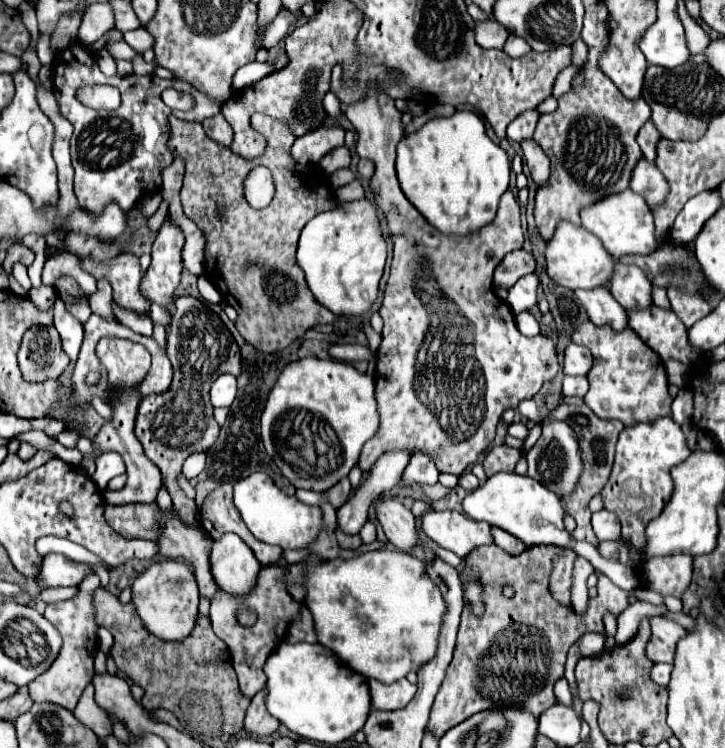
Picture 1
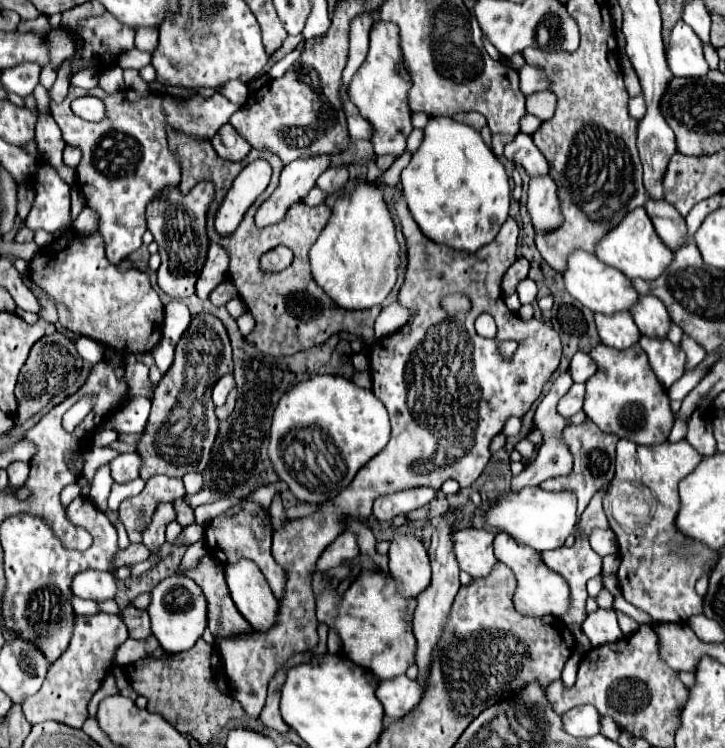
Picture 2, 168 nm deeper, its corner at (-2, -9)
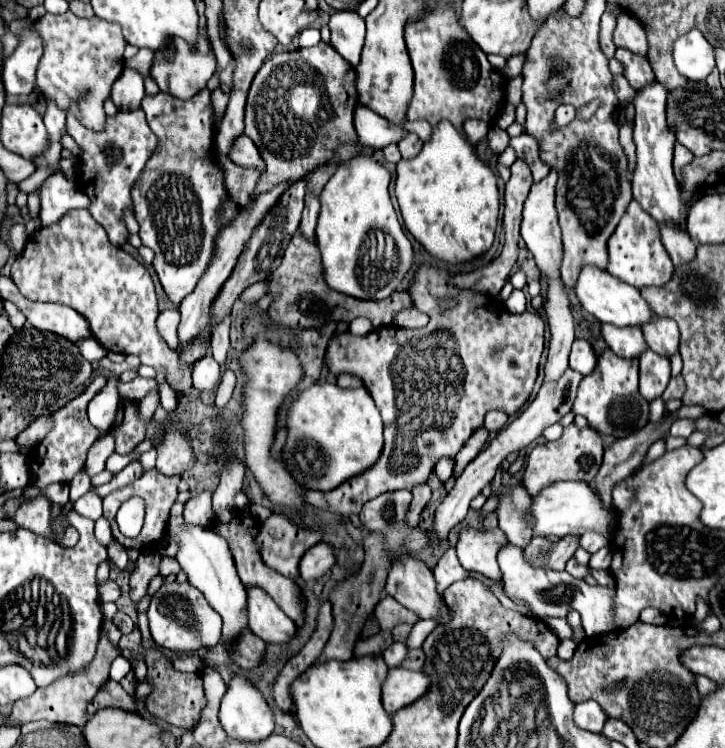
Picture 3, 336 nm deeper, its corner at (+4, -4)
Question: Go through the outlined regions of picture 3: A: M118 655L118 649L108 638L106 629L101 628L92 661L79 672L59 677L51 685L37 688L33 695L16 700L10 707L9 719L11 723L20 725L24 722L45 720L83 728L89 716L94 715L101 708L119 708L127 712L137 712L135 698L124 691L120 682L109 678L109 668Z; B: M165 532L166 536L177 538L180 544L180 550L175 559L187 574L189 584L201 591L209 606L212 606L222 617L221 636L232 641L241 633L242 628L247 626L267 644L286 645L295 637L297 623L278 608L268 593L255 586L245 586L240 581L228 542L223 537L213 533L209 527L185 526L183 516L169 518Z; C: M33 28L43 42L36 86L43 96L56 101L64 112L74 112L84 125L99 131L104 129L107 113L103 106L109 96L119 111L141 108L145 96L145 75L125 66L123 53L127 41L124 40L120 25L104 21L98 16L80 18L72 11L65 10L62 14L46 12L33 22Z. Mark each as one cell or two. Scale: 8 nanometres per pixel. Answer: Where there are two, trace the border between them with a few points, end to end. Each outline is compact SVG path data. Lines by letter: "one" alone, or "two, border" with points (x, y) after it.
A: two, border (108, 677), (87, 703), (86, 712), (89, 715)
B: two, border (245, 586), (244, 611), (247, 625)
C: two, border (125, 66), (111, 84), (110, 95)

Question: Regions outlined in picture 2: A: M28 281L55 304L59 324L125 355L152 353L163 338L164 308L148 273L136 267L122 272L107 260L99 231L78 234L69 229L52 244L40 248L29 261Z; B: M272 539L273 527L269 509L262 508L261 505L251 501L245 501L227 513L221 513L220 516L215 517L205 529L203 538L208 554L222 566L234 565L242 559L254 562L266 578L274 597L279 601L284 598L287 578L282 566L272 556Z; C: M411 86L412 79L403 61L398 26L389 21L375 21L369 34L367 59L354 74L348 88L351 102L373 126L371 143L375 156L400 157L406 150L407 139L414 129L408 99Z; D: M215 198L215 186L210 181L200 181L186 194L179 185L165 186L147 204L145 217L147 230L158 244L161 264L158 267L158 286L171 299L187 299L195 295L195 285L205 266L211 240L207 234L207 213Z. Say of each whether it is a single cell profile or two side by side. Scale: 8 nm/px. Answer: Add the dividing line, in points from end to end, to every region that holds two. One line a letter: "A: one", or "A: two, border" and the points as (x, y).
A: one
B: one
C: one
D: one

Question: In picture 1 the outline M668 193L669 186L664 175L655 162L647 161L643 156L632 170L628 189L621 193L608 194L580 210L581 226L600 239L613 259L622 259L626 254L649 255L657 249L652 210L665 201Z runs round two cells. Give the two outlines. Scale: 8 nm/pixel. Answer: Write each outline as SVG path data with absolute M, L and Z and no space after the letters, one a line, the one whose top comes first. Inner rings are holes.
M644 156L636 162L632 170L629 189L644 197L651 210L665 201L669 186L655 162L647 161Z
M629 188L621 193L608 194L607 197L593 202L593 205L585 206L579 215L581 226L600 239L613 259L622 259L626 254L649 255L657 249L652 210L644 197Z

